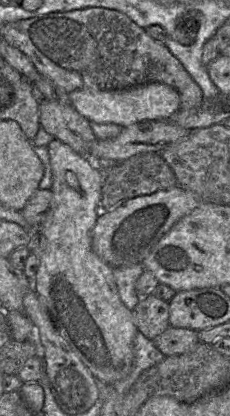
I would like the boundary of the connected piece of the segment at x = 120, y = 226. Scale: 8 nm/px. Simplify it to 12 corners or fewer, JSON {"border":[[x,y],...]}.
{"border":[[181,186],[100,212],[92,249],[142,264],[203,201]]}

